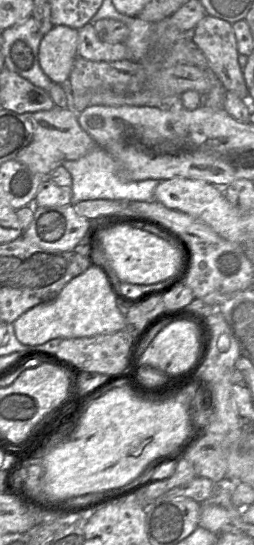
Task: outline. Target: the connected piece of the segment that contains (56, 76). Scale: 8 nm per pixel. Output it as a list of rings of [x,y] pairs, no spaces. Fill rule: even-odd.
[[[56,25],[43,35],[39,46],[39,64],[44,73],[57,84],[66,84],[78,49],[78,30]]]

